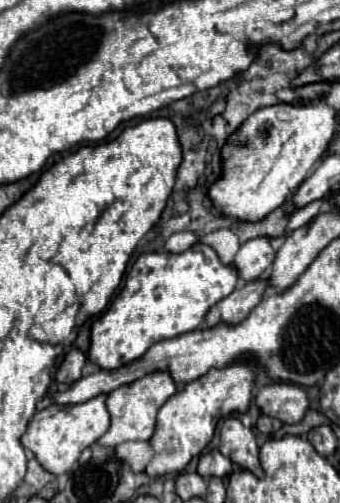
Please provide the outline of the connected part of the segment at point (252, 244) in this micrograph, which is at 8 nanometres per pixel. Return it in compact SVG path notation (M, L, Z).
M256 237L246 241L240 247L234 259L234 265L238 267L238 273L244 281L254 281L272 265L274 257L276 257L276 251L272 249L272 239Z

